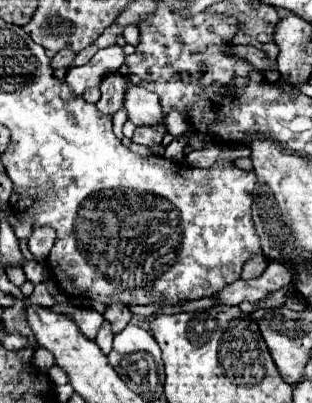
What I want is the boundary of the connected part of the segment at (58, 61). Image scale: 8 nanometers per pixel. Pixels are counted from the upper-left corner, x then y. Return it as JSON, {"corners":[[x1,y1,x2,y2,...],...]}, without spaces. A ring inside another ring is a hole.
{"corners":[[62,50,62,52,58,52,58,54,52,58,50,64,52,64,52,68,66,68,66,70,68,70,68,66,72,66,74,58,76,58,74,52,70,52,70,50]]}

